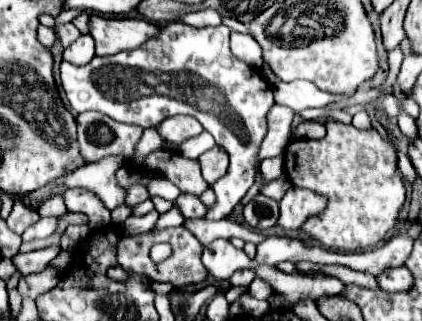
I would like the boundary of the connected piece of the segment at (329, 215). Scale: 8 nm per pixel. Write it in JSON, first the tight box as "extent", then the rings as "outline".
{"extent":[284,121,404,251],"outline":[[[326,121],[326,137],[318,141],[310,139],[294,139],[284,151],[284,171],[294,187],[316,191],[318,195],[324,195],[328,199],[326,207],[308,217],[302,225],[302,231],[308,233],[312,239],[320,241],[326,249],[332,251],[366,251],[374,249],[380,241],[386,239],[386,235],[396,227],[400,209],[404,205],[404,183],[396,175],[396,147],[392,143],[392,137],[382,139],[376,129],[370,131],[358,131],[352,125],[344,125],[340,121]]]}

